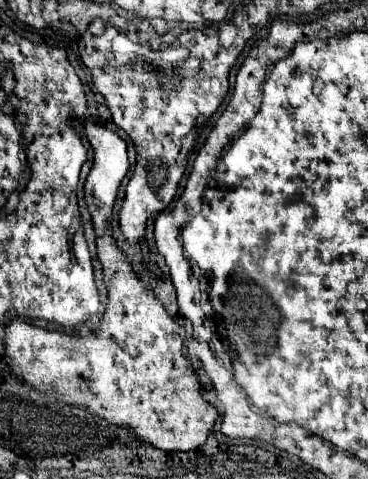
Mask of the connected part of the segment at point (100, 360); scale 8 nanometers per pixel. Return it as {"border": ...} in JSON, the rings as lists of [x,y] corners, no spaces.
{"border":[[[86,122],[84,132],[88,142],[94,150],[94,164],[84,184],[84,200],[88,212],[92,216],[94,232],[96,232],[96,248],[98,260],[104,268],[104,286],[108,290],[108,304],[106,312],[98,324],[98,328],[87,336],[67,334],[61,330],[47,330],[32,326],[20,318],[14,318],[10,324],[4,326],[4,350],[12,358],[10,370],[14,376],[24,378],[28,384],[42,392],[56,392],[62,402],[70,406],[84,406],[92,414],[106,418],[116,426],[126,426],[136,432],[136,436],[144,442],[160,450],[196,450],[202,446],[218,418],[218,412],[212,404],[202,398],[202,388],[196,372],[190,368],[190,360],[182,356],[182,342],[184,342],[184,328],[176,324],[172,316],[164,310],[162,302],[154,298],[154,292],[148,290],[138,276],[132,272],[132,266],[126,262],[124,254],[118,250],[112,230],[110,230],[110,216],[114,208],[114,200],[118,194],[118,186],[122,178],[128,174],[128,156],[126,156],[126,142],[112,130]]]}

